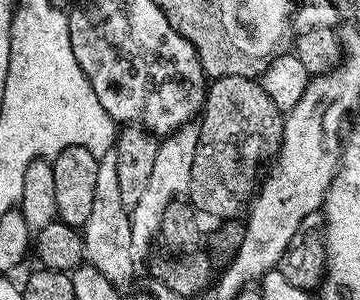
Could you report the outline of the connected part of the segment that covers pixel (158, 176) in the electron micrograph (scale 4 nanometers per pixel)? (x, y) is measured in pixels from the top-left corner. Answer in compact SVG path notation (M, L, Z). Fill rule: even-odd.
M195 125L180 127L172 135L166 136L159 143L157 158L153 161L153 170L149 176L149 186L137 201L137 205L130 208L131 226L135 228L135 247L143 247L147 239L157 239L160 234L159 226L162 213L166 206L175 200L182 200L191 190L193 177L193 157L197 153L197 137L199 128Z

